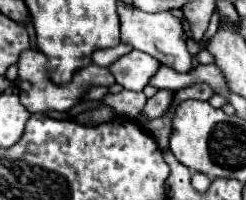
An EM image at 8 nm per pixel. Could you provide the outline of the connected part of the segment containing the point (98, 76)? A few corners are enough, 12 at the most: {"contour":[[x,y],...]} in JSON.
{"contour":[[39,51],[19,57],[17,89],[31,113],[69,111],[95,85],[115,77],[99,65],[75,71],[67,85],[47,75]]}

